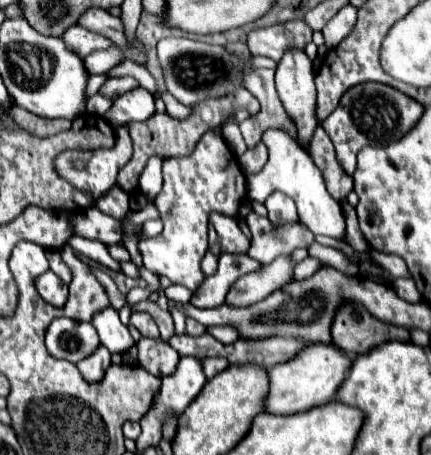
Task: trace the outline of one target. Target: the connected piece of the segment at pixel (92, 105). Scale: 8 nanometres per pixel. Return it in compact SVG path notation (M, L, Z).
M95 94L95 96L91 96L89 98L89 102L87 102L87 112L91 112L91 114L97 114L97 116L103 116L109 108L111 108L111 98L107 98L107 96L103 96L103 94Z

